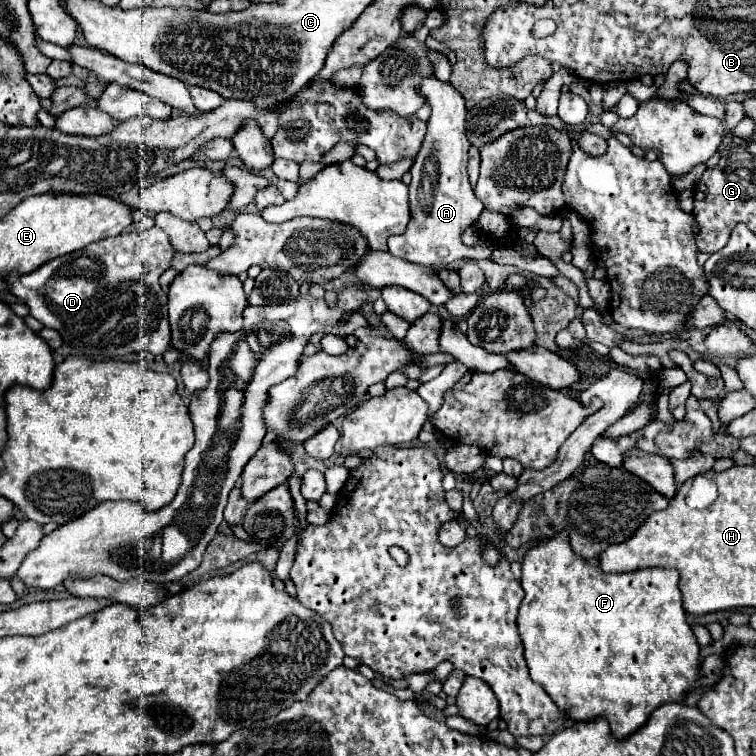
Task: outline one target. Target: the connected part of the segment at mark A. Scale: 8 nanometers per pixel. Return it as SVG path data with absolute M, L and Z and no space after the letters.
M434 74L422 78L422 96L432 108L428 120L428 132L424 136L422 148L410 168L410 210L412 220L402 236L388 238L388 252L402 260L422 264L422 266L448 266L456 260L483 260L490 258L492 250L477 244L464 246L462 234L472 226L484 206L474 198L472 186L468 182L466 164L470 142L466 138L466 104L462 94L450 84L438 80Z

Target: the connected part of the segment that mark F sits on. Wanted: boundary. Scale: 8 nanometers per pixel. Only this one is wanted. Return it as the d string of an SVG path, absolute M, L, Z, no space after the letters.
M558 534L558 538L550 538L546 542L540 542L532 550L526 552L524 562L522 562L522 588L526 592L520 612L518 612L518 630L524 642L524 656L526 664L530 668L530 676L534 682L542 684L548 696L556 702L556 706L574 722L590 722L596 718L606 718L612 730L614 740L624 740L630 734L634 734L638 728L642 728L650 714L660 708L666 702L678 702L682 704L686 694L698 684L702 676L702 666L700 666L700 644L686 622L686 612L682 608L682 594L676 588L678 586L678 572L668 570L668 568L646 568L646 570L636 570L636 572L626 572L626 574L604 574L596 564L588 564L584 558L578 558L570 550L570 542L566 542L566 534Z

